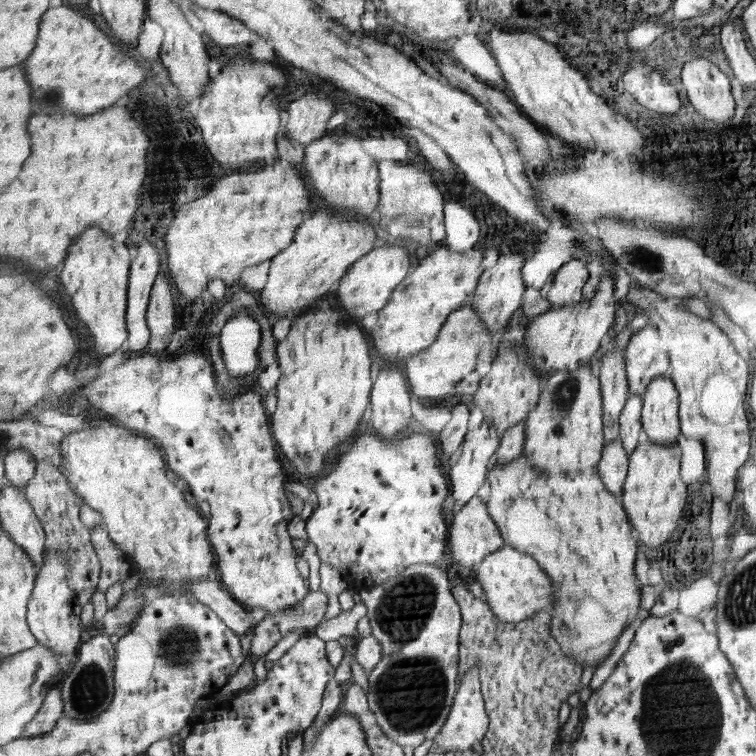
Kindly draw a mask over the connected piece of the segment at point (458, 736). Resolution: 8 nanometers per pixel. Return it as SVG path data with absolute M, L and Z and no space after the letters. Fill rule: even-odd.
M475 666L473 670L469 670L465 674L463 680L460 680L450 717L447 719L441 733L433 740L433 748L437 746L437 748L441 748L444 751L466 752L466 750L479 747L481 742L486 739L487 731L489 731L490 727L490 716L486 711L486 702L482 692L483 687L481 678L479 678L479 666Z

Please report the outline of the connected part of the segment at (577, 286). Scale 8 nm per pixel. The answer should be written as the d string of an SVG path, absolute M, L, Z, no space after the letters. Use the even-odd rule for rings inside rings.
M585 258L566 262L560 268L548 292L548 299L552 302L553 308L558 309L585 300L583 288L587 280L589 280L589 270Z

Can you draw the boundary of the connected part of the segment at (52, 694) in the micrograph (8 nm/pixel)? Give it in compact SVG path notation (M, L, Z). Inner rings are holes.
M59 684L49 690L40 713L27 725L21 739L37 738L43 734L50 734L56 727L58 720L64 716L64 712L65 701L62 697L61 684Z

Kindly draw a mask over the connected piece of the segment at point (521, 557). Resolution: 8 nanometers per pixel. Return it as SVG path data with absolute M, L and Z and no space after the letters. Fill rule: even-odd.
M506 544L501 550L487 556L474 570L486 602L499 620L517 624L539 612L555 617L554 580L530 554Z

